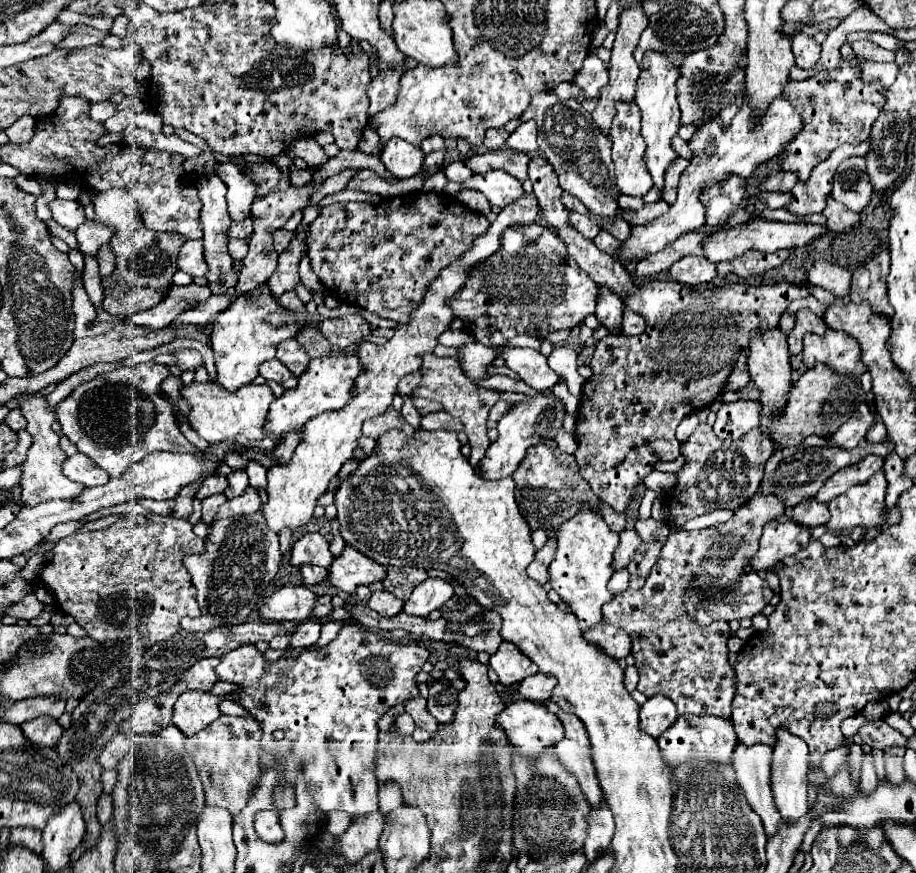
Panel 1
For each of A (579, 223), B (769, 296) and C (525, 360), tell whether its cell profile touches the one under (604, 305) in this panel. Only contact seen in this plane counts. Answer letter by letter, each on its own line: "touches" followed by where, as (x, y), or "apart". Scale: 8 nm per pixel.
A: apart
B: touches (614, 292)
C: apart

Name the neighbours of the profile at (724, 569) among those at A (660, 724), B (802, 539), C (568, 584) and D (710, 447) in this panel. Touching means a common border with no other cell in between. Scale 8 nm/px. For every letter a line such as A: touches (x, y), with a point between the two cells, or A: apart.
A: touches (669, 698)
B: touches (759, 539)
C: touches (603, 605)
D: touches (747, 499)

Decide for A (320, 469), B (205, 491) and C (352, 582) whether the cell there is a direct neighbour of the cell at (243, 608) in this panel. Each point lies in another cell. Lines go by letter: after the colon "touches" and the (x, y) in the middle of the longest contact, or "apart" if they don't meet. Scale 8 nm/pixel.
A: touches (267, 523)
B: apart
C: apart

